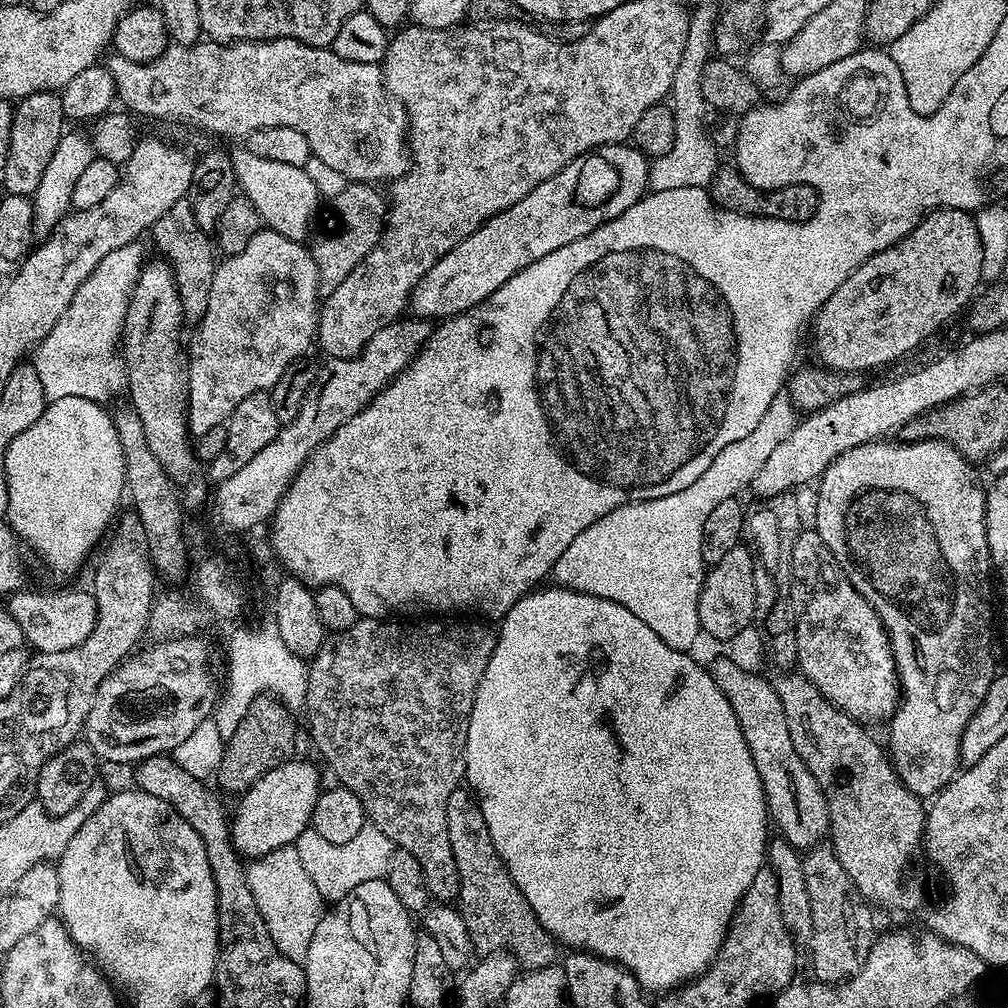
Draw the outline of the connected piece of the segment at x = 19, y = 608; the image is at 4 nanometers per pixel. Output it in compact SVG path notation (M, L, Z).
M68 588L65 592L24 592L17 590L7 597L10 614L22 628L25 641L37 653L70 650L82 642L96 625L96 597L91 591Z

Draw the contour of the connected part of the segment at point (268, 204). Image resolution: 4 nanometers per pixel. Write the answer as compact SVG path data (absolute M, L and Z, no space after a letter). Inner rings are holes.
M247 150L231 153L230 159L239 191L243 199L258 210L261 221L286 238L307 241L308 231L316 220L316 211L322 200L322 193L316 188L307 167L289 166L287 162L270 162Z

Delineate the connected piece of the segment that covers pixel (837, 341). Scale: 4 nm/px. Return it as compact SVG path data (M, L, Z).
M939 208L936 212L929 212L913 232L906 234L906 238L902 238L894 246L874 254L874 258L862 262L862 266L858 266L858 270L854 270L854 274L850 274L850 278L846 278L846 282L842 282L842 286L838 286L838 290L834 290L834 294L830 294L830 298L826 298L824 305L816 311L810 324L810 333L812 332L812 348L816 351L817 358L820 359L817 361L823 367L832 369L833 372L865 374L864 372L870 371L871 368L880 368L883 364L892 364L895 360L902 359L907 352L914 351L923 340L930 339L947 320L954 319L960 311L961 315L971 305L982 284L983 257L982 242L978 238L978 226L973 213L953 208Z

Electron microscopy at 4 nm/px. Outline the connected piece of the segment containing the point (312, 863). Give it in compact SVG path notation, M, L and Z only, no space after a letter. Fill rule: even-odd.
M309 826L296 839L294 847L298 850L298 859L302 861L306 874L310 874L314 886L318 886L318 894L326 902L341 900L350 894L350 890L354 890L354 886L362 886L362 882L385 879L394 851L392 840L375 826L365 826L358 830L357 836L350 838L350 842L341 844L326 842L326 838L322 838Z

